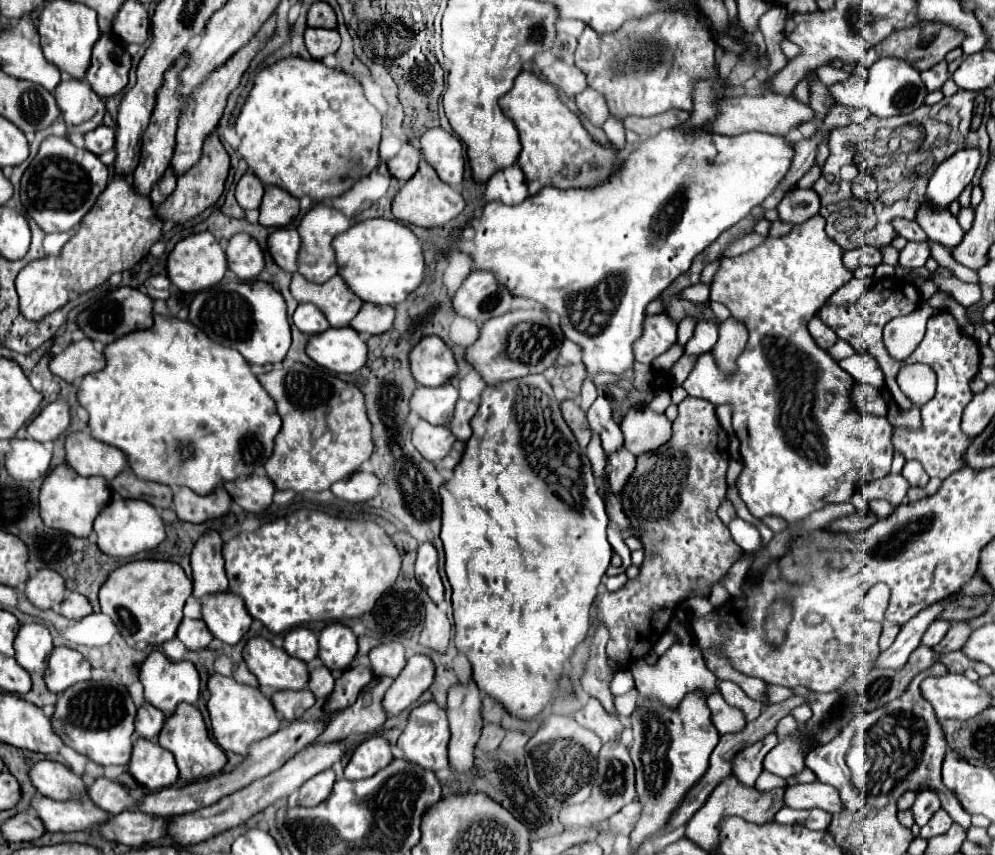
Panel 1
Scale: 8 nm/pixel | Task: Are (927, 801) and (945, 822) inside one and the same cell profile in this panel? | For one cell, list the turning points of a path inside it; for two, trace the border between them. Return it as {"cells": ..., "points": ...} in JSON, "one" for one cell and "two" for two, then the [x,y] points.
{"cells":"two","points":[[921,827],[924,827],[931,820],[931,817],[940,808],[942,808]]}

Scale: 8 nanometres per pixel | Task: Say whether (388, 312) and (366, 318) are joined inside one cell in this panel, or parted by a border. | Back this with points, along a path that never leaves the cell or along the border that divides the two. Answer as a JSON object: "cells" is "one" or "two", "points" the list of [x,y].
{"cells":"one","points":[[378,320]]}

